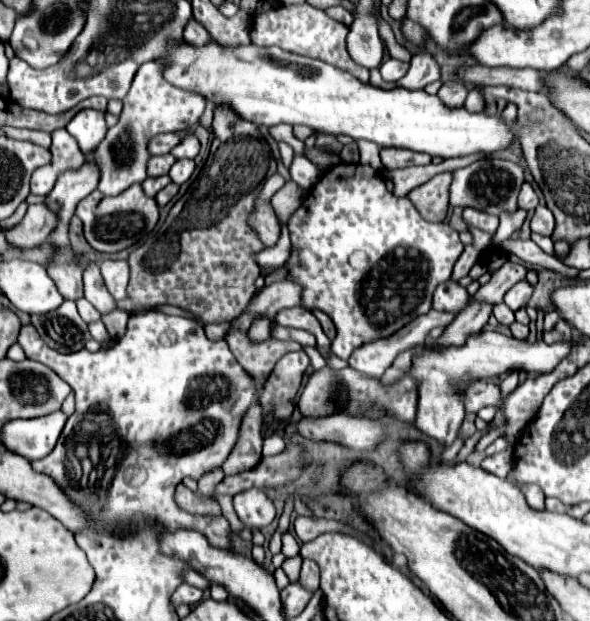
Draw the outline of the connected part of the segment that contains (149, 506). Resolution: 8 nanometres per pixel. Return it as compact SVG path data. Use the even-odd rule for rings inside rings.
M146 311L146 313L138 313L138 315L130 315L130 321L128 321L128 329L126 329L126 335L122 339L116 339L110 343L110 347L104 351L96 351L96 353L90 353L88 349L82 349L82 351L76 351L76 353L70 353L70 355L64 355L64 353L58 353L56 349L50 349L40 337L38 337L38 331L32 327L32 325L26 325L20 329L20 335L18 335L18 343L22 345L24 353L28 359L34 359L34 361L40 361L44 365L48 365L54 373L58 373L58 377L62 377L72 389L74 389L74 395L76 395L76 411L72 417L68 417L66 421L66 427L58 439L58 445L54 447L54 451L50 455L46 455L44 459L38 459L38 461L32 461L32 467L40 473L46 473L50 477L56 479L56 483L64 489L64 493L74 499L76 503L80 503L82 507L88 507L90 509L90 515L96 519L98 525L108 525L108 523L128 523L130 519L134 521L140 521L142 519L160 519L162 523L166 523L166 527L188 527L188 529L196 529L200 533L206 533L208 539L214 543L214 545L220 545L220 547L230 547L230 525L229 522L223 517L210 517L208 516L193 516L186 515L182 511L178 511L176 503L174 503L174 489L176 485L184 479L184 477L192 477L192 479L200 479L204 473L208 473L210 469L218 469L222 467L222 463L228 459L228 455L232 453L232 449L236 447L238 443L238 437L240 437L240 425L242 425L242 419L244 415L248 413L248 409L252 405L260 405L262 409L262 439L274 435L280 431L280 427L284 427L284 423L292 417L294 413L294 399L296 399L296 393L302 385L302 377L310 365L310 359L304 351L298 351L298 353L286 353L278 363L276 367L272 369L272 373L262 381L258 383L248 371L244 371L240 367L240 363L234 359L228 343L224 339L220 341L210 341L202 329L202 325L198 325L196 321L190 321L186 317L176 317L176 315L164 315L160 311ZM272 415L272 421L268 425L264 425L266 417Z

